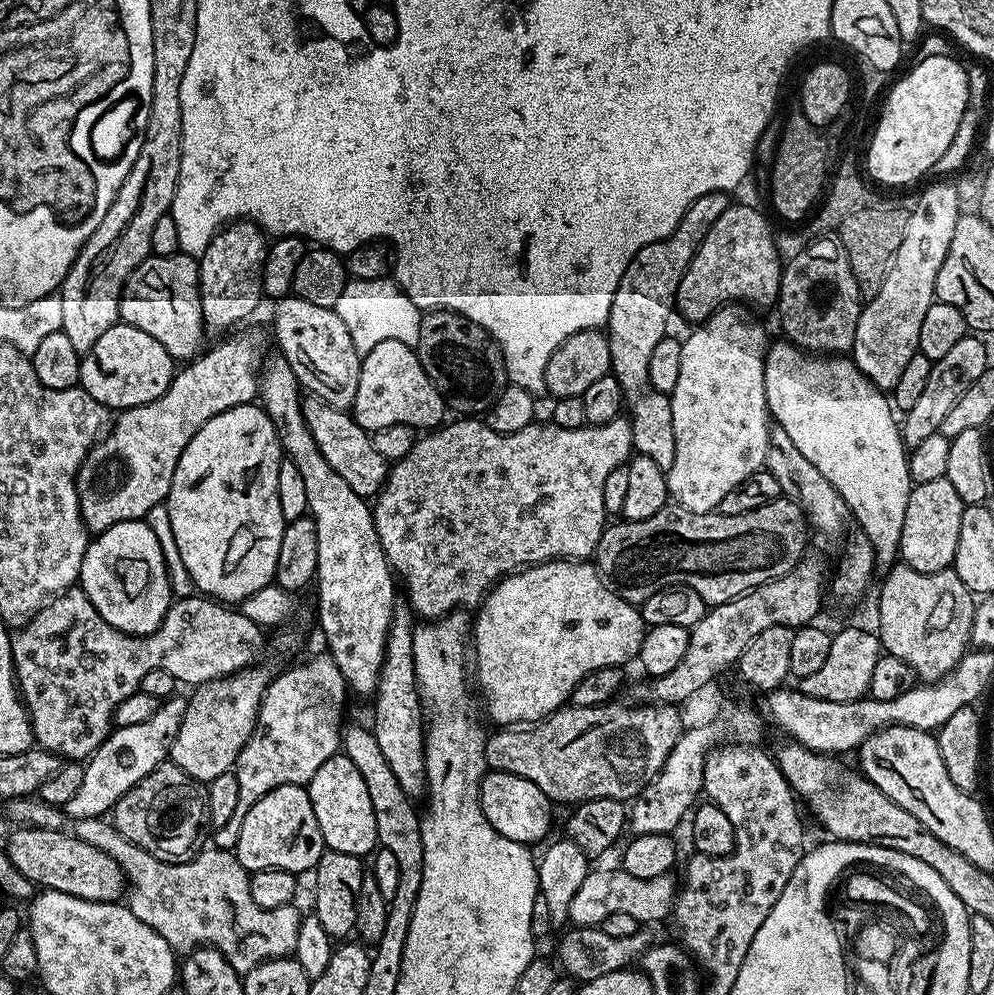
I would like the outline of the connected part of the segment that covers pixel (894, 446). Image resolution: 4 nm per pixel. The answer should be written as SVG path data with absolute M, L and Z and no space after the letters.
M783 342L784 344L773 343L768 350L768 357L764 359L764 381L766 382L766 402L768 403L768 411L771 419L782 429L786 430L786 434L790 434L790 442L794 442L794 446L798 446L798 450L802 450L802 455L809 462L814 462L814 466L818 466L818 474L822 474L822 478L826 478L826 482L830 482L830 486L834 486L834 490L838 490L838 494L843 498L845 506L849 513L858 523L859 531L864 533L864 537L870 542L870 546L876 552L876 563L880 566L892 566L897 563L900 554L900 539L902 538L902 522L906 518L906 502L910 498L912 489L912 475L908 469L908 452L904 443L901 425L892 417L894 413L893 405L890 403L889 397L876 388L865 378L862 370L858 370L858 366L850 358L845 358L840 354L813 354L806 352L802 348L796 347L791 342Z

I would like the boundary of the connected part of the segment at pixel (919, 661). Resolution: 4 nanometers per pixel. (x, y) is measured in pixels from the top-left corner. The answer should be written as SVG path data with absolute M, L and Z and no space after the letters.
M900 562L889 567L887 572L888 577L880 588L880 628L878 627L883 651L894 658L902 658L902 662L906 662L915 675L917 672L921 676L921 681L941 680L946 674L953 672L960 659L970 651L977 597L952 568L943 568L941 572L919 572Z

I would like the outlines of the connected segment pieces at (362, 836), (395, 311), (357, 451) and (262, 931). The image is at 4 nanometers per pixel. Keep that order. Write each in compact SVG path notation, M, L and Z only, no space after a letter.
M337 754L322 762L322 766L318 766L318 774L314 774L306 787L327 851L354 854L361 858L377 851L374 806L370 803L366 782L362 774L358 774L358 766L354 766L348 756Z
M388 278L377 280L351 279L334 309L346 325L355 349L363 356L379 342L400 341L415 347L421 334L421 309L414 306L408 295L401 291L395 281Z
M311 394L303 397L306 426L310 426L310 434L314 434L314 442L318 442L318 450L322 450L322 458L330 462L330 466L342 478L346 478L350 490L365 498L375 498L384 489L388 481L390 462L374 450L374 442L368 431L353 420L348 412L330 406Z
M95 816L85 820L75 821L74 834L82 842L90 842L90 846L98 846L124 871L126 881L126 907L132 911L134 918L146 922L150 930L157 932L170 945L173 952L187 954L197 946L217 948L230 962L230 966L238 973L254 970L256 964L267 960L282 960L291 957L296 951L298 930L302 919L302 912L296 909L295 903L286 906L263 908L250 898L249 872L238 862L235 851L209 846L205 852L197 854L193 860L183 862L169 862L159 860L146 850L134 846L134 842L127 840L115 824L107 819Z

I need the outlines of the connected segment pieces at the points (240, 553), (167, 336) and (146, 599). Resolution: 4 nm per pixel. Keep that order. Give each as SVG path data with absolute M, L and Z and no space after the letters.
M256 402L234 406L210 418L210 422L190 438L190 446L182 450L166 503L170 530L174 530L174 542L178 542L178 554L182 554L182 562L188 571L187 579L193 580L203 595L217 602L241 602L275 581L278 549L282 546L286 523L282 518L282 506L278 506L278 466L281 459L276 427Z
M149 255L130 274L120 296L120 320L162 342L173 361L187 362L205 347L204 315L200 301L200 265L191 256Z
M147 519L118 522L99 533L89 543L82 558L78 584L88 595L90 602L94 602L94 610L98 610L98 614L102 614L102 618L106 618L110 626L131 636L149 636L151 632L158 630L162 618L168 612L168 607L174 602L174 595L172 596L174 584L164 561L162 546L158 546L158 538L154 530L150 530Z

